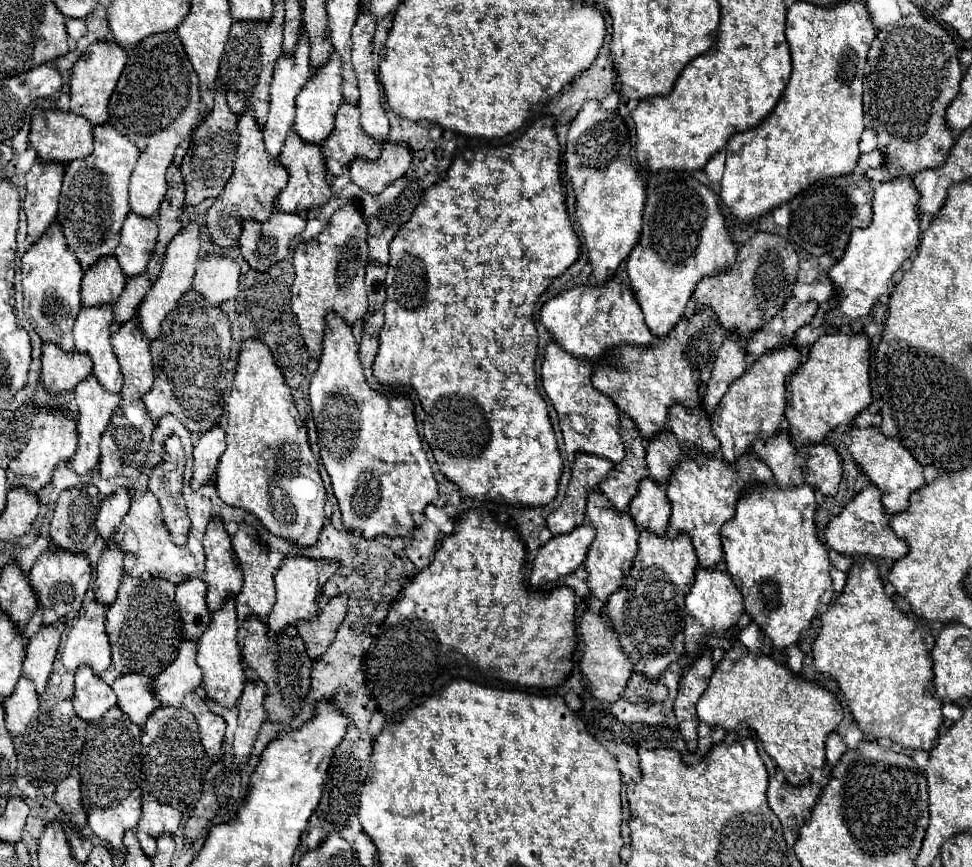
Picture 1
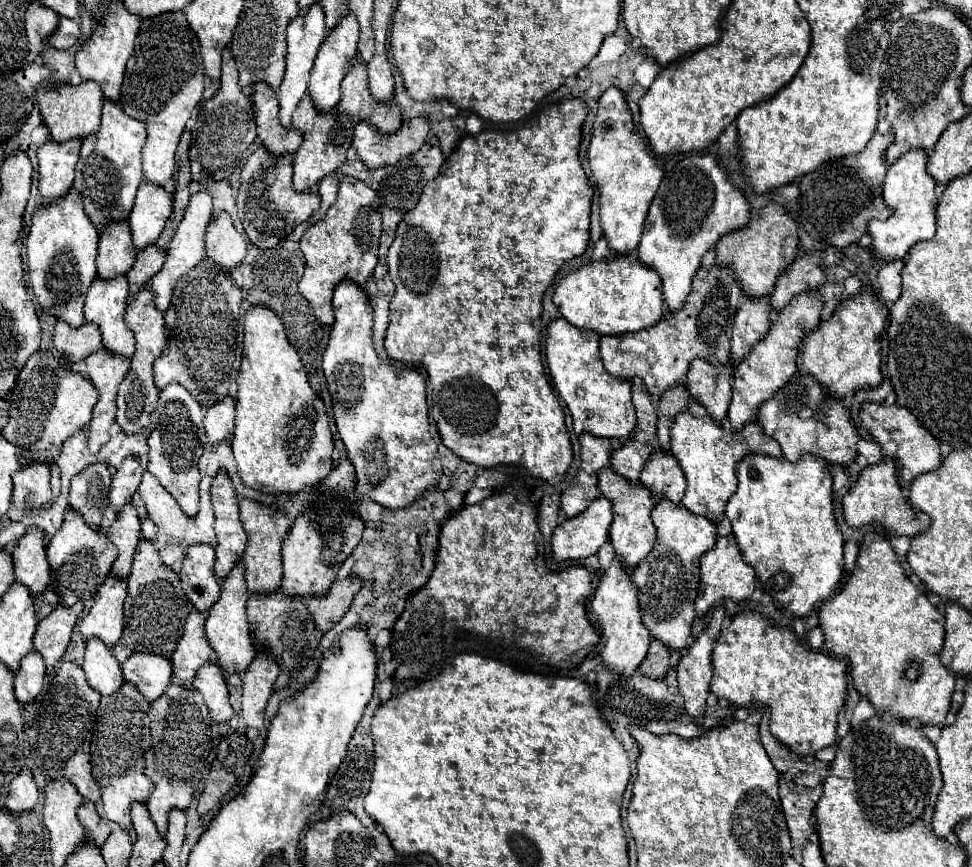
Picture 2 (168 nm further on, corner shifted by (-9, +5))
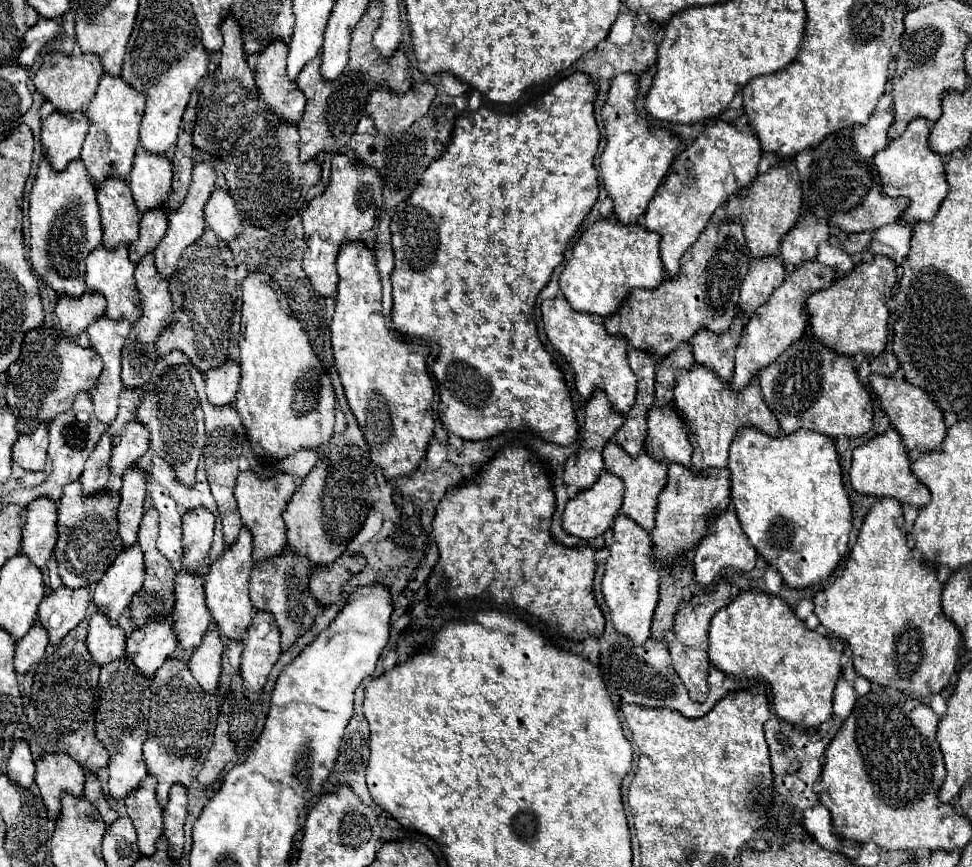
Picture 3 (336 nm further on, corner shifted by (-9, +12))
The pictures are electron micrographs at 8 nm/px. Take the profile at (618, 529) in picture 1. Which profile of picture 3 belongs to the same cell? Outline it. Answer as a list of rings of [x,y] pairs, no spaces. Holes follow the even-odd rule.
[[[608,442],[604,446],[604,466],[610,474],[620,476],[620,480],[624,482],[624,502],[620,512],[628,518],[632,518],[638,526],[642,526],[646,532],[654,530],[654,512],[656,512],[656,496],[662,492],[664,484],[666,484],[666,464],[656,464],[656,460],[652,460],[648,456],[648,452],[640,452],[640,456],[636,456],[636,460],[632,460],[620,446],[616,446],[614,442]]]

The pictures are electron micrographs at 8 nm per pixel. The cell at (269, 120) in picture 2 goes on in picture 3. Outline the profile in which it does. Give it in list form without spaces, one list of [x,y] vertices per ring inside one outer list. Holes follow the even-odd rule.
[[[272,42],[258,56],[254,76],[260,98],[270,112],[288,124],[296,124],[304,114],[306,100],[296,84],[288,84],[286,80],[286,52],[288,46],[284,42]]]

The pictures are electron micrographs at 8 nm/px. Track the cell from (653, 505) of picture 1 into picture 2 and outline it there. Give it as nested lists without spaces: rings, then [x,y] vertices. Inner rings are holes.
[[[656,447],[648,457],[648,463],[640,475],[640,483],[652,489],[654,499],[668,497],[674,503],[680,503],[686,491],[680,463],[676,463],[676,457],[670,455],[670,451],[660,451],[660,447]]]

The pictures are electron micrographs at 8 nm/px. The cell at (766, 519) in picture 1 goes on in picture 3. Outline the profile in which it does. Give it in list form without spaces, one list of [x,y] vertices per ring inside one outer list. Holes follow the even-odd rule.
[[[744,428],[736,434],[728,456],[732,504],[740,526],[758,554],[782,574],[784,584],[802,590],[826,580],[848,552],[852,530],[852,506],[842,484],[842,472],[834,442],[818,432],[792,432],[792,436],[768,438],[756,428]]]

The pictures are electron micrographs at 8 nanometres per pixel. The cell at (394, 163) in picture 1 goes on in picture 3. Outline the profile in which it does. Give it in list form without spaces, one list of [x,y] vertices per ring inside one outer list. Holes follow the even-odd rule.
[[[428,82],[412,86],[404,96],[390,94],[384,88],[372,92],[366,114],[374,120],[374,128],[382,136],[392,136],[408,130],[416,120],[428,114],[436,88]]]

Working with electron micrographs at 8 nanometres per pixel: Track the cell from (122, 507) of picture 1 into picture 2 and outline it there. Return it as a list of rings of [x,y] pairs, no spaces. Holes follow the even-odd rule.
[[[126,457],[124,463],[114,471],[108,499],[117,512],[131,501],[140,485],[142,471],[144,469],[136,457]]]

